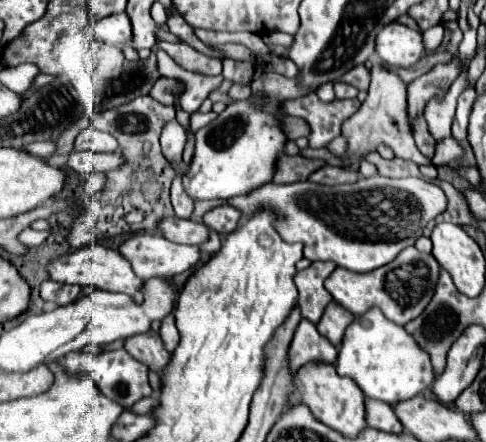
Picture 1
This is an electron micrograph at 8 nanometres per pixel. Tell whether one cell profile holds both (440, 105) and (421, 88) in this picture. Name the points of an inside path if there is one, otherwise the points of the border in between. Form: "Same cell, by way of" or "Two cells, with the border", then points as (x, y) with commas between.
Two cells, with the border (421, 116), (425, 104), (431, 98), (445, 94), (449, 86), (455, 82), (463, 73), (464, 67), (467, 66)

